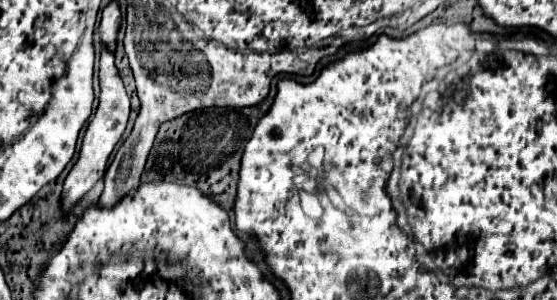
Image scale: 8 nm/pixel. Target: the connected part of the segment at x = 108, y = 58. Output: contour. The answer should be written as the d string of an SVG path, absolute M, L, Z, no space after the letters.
M109 49L101 51L101 67L99 67L99 81L101 81L101 93L99 93L99 105L97 111L93 115L93 119L87 125L85 137L83 137L83 145L81 145L81 153L77 163L73 165L73 169L69 171L65 185L63 185L63 211L71 211L71 205L81 199L93 185L95 181L99 181L105 175L107 169L107 159L111 155L111 151L115 149L117 141L121 139L125 127L127 127L127 119L129 119L129 95L123 87L119 69L115 67L115 55Z

